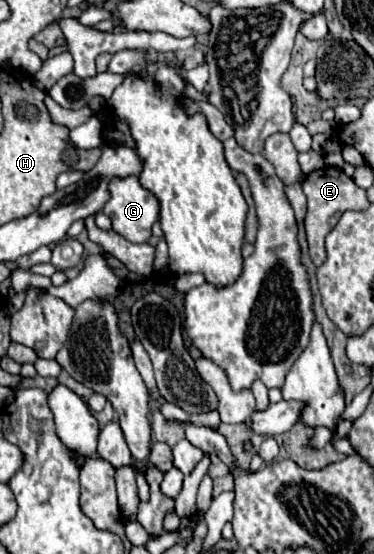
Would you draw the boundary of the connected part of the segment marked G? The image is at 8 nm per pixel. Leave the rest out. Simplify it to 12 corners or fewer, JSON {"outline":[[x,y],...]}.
{"outline":[[138,177],[112,179],[102,211],[112,229],[146,243],[158,199]]}

